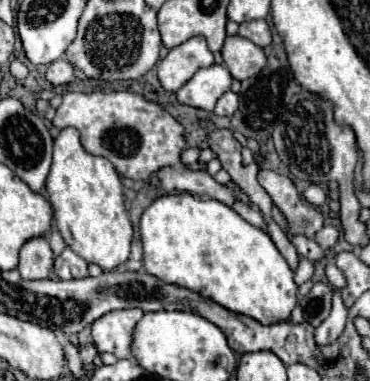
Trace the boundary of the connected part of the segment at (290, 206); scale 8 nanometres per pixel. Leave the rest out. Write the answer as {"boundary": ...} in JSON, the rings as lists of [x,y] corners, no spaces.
{"boundary":[[[260,170],[258,182],[284,214],[288,222],[288,234],[306,236],[312,240],[324,226],[324,212],[306,202],[288,176],[276,174],[272,170]]]}

